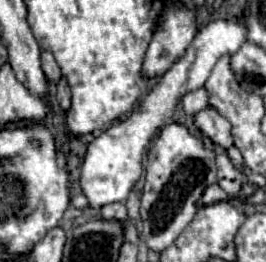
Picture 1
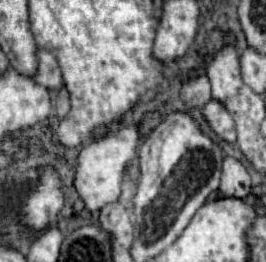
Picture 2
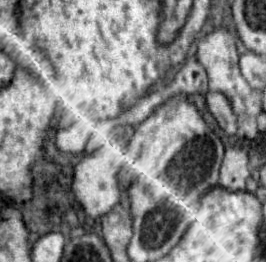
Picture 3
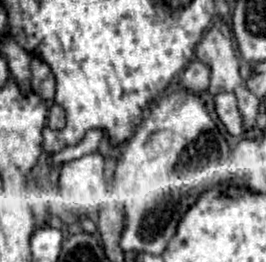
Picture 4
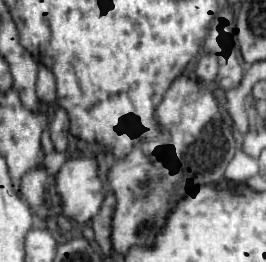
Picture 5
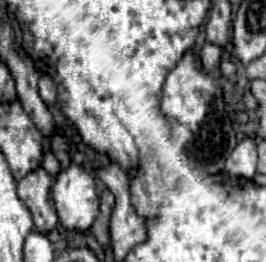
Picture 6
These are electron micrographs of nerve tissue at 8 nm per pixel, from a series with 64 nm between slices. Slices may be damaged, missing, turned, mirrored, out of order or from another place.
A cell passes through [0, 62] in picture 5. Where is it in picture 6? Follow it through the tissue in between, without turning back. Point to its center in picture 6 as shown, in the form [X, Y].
[0, 82]

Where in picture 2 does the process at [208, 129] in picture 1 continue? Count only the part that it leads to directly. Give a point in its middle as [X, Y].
[221, 121]

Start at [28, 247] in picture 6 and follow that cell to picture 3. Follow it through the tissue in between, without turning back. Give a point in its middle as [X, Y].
[46, 253]

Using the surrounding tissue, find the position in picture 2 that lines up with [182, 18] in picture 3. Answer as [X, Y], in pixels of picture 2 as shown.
[186, 22]

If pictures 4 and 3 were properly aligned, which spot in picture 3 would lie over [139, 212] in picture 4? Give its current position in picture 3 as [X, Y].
[140, 218]

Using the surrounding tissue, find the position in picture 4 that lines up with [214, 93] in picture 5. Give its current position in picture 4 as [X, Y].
[211, 94]

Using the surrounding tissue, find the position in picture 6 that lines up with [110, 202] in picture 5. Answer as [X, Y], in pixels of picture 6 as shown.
[112, 205]

